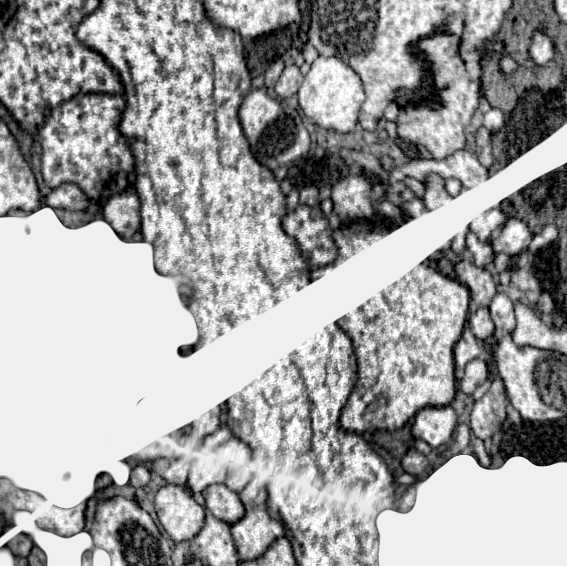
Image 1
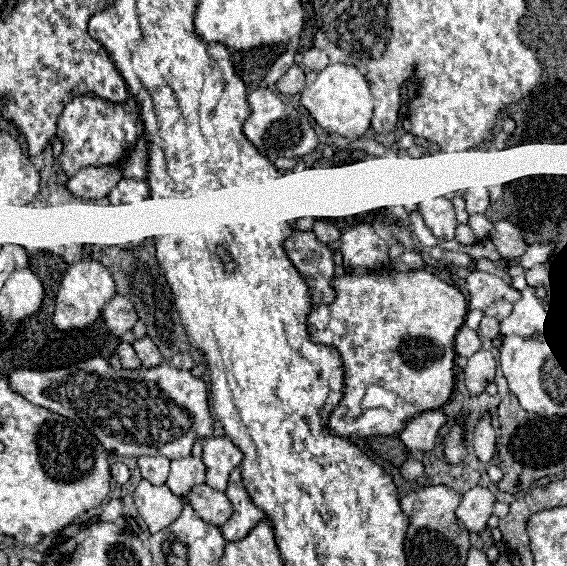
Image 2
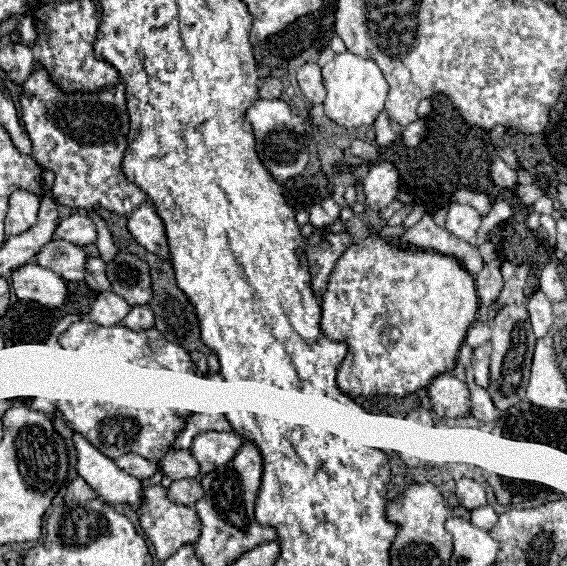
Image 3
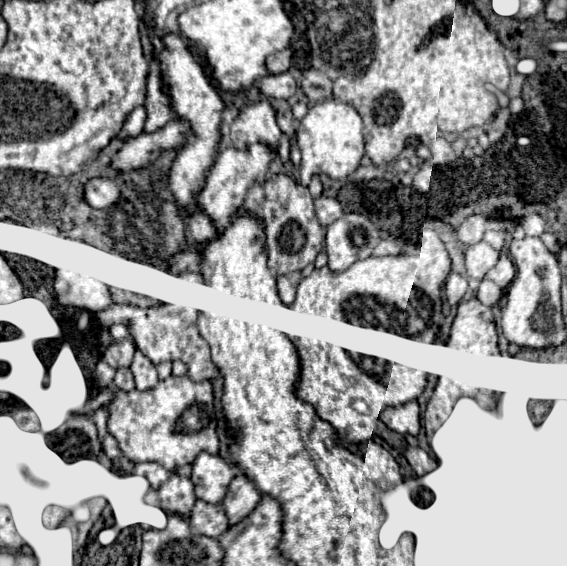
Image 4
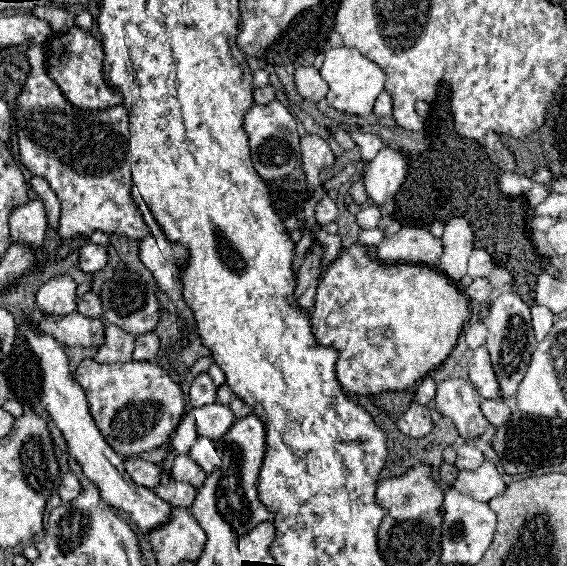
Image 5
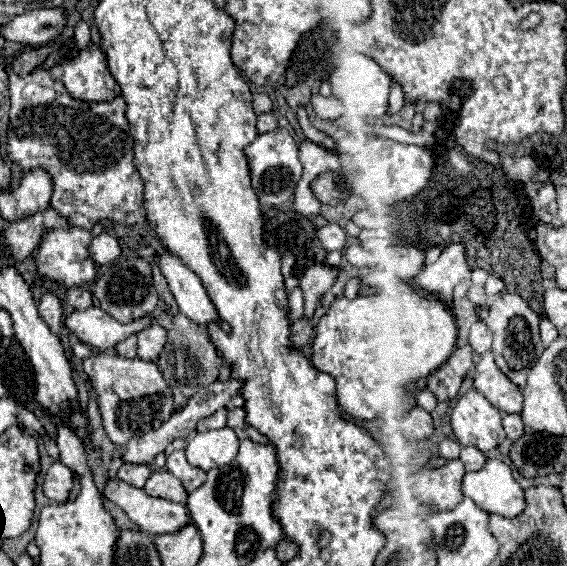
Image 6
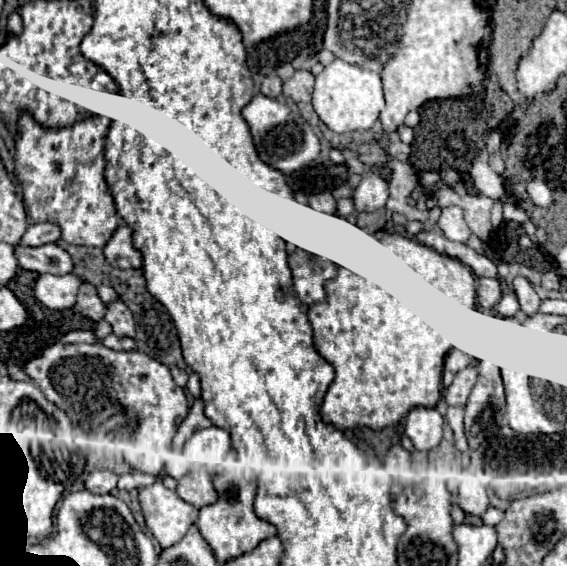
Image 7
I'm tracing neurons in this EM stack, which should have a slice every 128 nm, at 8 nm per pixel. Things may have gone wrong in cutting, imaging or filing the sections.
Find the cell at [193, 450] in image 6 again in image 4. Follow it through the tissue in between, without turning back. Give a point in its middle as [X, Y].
[212, 475]

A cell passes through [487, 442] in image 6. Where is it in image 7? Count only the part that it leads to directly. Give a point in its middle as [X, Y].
[424, 427]

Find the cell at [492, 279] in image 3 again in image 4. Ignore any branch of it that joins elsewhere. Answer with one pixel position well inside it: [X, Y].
[490, 294]

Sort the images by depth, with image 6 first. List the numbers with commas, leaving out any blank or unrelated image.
6, 5, 3, 7, 1, 2, 4

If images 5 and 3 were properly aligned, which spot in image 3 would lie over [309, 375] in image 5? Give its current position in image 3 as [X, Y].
[314, 373]

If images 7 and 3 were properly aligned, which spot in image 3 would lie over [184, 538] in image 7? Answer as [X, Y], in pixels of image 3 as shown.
[181, 540]

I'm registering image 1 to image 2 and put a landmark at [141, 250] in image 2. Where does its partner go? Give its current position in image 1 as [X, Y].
[130, 225]

